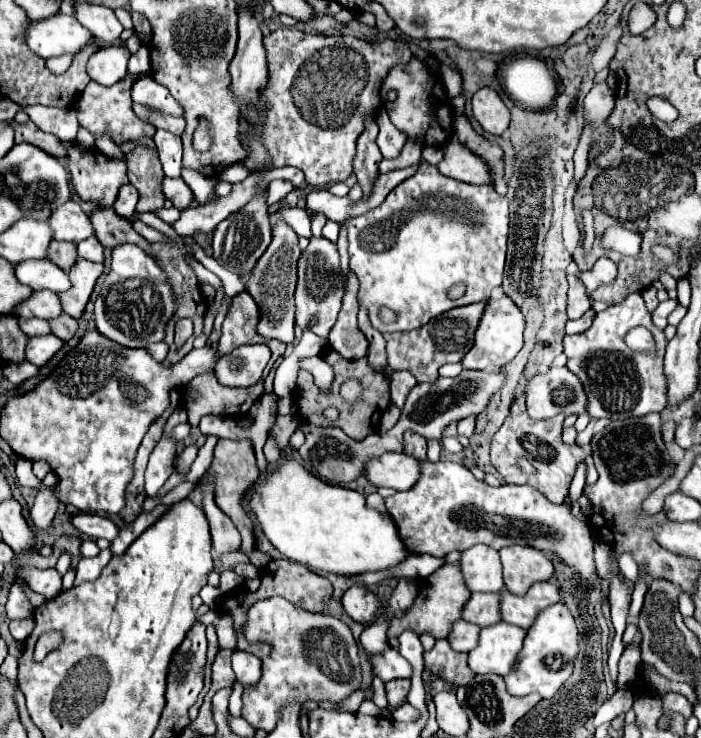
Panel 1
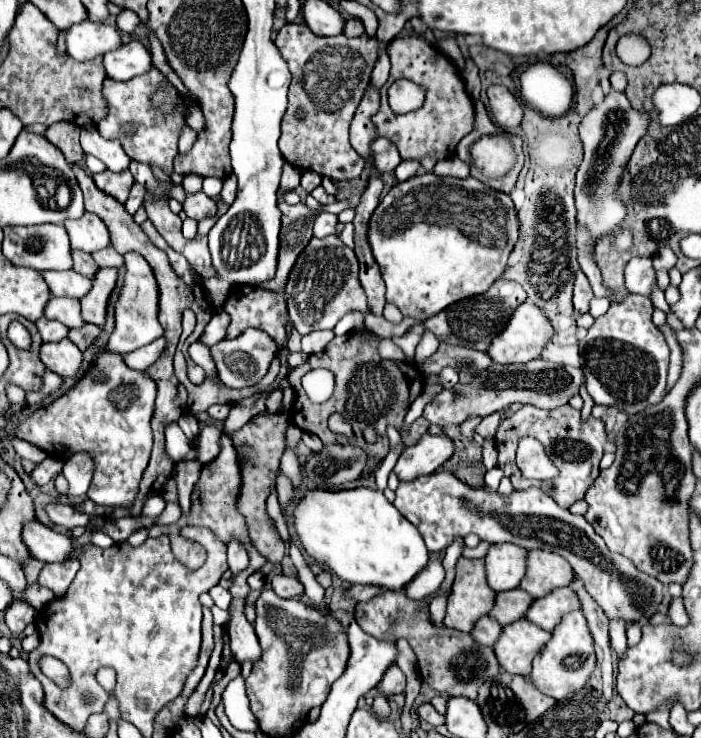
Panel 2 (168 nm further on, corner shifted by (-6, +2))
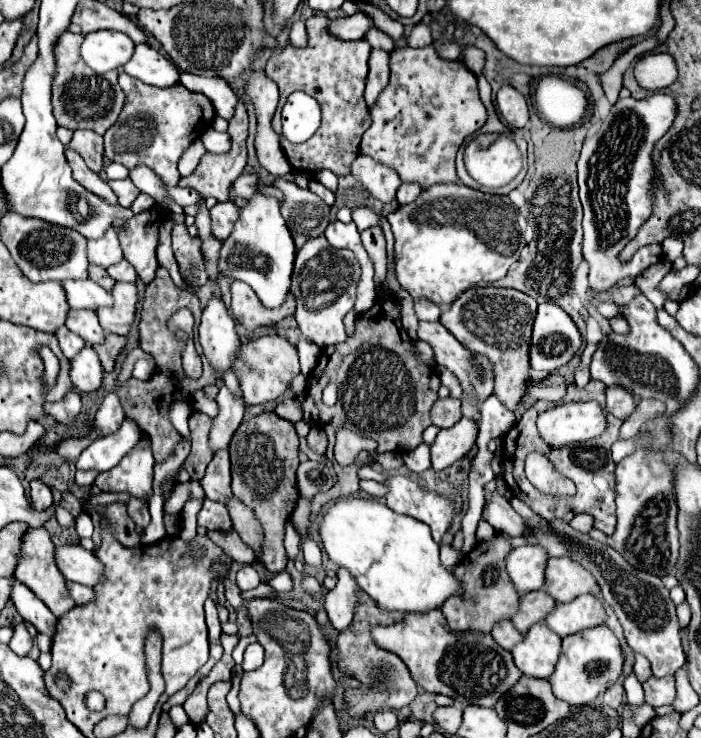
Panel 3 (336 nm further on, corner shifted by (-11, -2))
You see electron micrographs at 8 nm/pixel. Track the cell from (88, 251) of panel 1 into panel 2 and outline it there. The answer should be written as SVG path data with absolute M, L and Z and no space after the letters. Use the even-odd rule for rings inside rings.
M105 247L103 251L95 251L93 259L99 267L115 267L119 269L123 265L123 255L119 255L113 247Z

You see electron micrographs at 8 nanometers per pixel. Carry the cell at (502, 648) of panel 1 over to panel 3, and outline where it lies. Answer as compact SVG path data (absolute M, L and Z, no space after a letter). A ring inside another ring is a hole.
M536 623L512 649L516 667L528 677L550 677L560 659L560 643L546 623Z

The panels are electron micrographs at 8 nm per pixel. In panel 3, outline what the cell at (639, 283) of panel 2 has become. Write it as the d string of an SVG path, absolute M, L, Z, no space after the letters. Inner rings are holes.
M656 93L646 99L618 99L604 119L600 131L594 137L588 137L582 147L582 155L578 159L578 185L580 185L580 201L584 207L584 257L590 263L590 287L594 291L606 291L614 283L624 277L638 277L644 269L658 263L662 259L662 245L644 245L640 247L628 261L620 261L620 251L636 237L640 225L652 215L654 209L654 161L652 151L656 141L670 129L676 119L676 101L666 93Z

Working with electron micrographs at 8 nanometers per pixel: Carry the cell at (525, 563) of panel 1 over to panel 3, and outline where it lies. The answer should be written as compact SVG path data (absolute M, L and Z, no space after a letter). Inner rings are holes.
M554 557L548 561L544 591L548 591L558 603L568 603L578 595L590 593L596 587L596 579L580 563L568 557Z

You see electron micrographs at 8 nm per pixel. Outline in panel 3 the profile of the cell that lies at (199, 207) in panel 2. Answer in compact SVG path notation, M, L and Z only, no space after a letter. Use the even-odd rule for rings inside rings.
M226 201L226 203L216 203L212 209L210 209L210 217L212 217L212 231L214 235L224 241L228 239L228 235L232 233L232 227L238 219L238 213L240 213L240 207L232 201Z

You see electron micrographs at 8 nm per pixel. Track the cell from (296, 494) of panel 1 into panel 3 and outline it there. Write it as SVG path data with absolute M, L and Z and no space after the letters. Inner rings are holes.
M340 499L336 505L328 509L324 515L320 537L324 541L324 549L336 565L346 567L358 581L358 587L370 595L370 599L384 611L400 611L400 613L428 613L440 609L446 599L462 597L464 589L460 579L450 573L438 557L438 543L430 535L430 527L414 517L398 515L388 505L378 503L374 499Z

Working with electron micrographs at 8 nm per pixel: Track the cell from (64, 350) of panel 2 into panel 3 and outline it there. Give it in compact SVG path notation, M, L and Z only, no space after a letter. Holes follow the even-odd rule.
M86 345L76 359L72 359L72 381L80 393L92 393L98 391L104 379L102 363L96 355L96 351Z

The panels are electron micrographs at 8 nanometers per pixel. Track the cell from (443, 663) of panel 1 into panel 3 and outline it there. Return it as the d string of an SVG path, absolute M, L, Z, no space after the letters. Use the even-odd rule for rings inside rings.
M440 609L430 611L430 613L408 613L404 617L402 623L398 625L390 625L390 627L374 627L372 629L372 637L374 641L384 647L386 651L396 653L410 669L412 679L426 691L430 693L440 693L440 695L448 695L454 701L462 703L464 707L468 705L480 705L480 707L494 707L496 699L502 699L522 677L520 669L514 665L512 653L508 653L506 649L502 649L492 635L484 635L484 633L452 633L444 621L444 615Z

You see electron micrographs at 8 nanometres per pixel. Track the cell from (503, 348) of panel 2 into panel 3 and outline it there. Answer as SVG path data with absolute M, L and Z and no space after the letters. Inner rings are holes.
M542 303L538 307L538 315L536 315L534 329L532 329L532 341L530 341L530 365L532 365L532 369L554 373L572 361L572 357L576 355L580 345L582 345L582 335L578 331L576 323L572 321L572 317L556 303Z

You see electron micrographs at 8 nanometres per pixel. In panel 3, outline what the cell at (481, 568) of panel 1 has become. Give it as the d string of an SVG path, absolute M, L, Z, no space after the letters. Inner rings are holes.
M526 545L526 547L516 547L508 559L508 575L516 585L518 593L528 593L536 591L544 585L544 571L548 563L548 553L544 553L542 547L536 545Z

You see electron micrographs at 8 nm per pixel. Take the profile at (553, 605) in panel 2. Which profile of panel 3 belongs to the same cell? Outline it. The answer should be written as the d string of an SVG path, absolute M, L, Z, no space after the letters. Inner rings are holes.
M580 595L570 603L558 603L552 615L546 617L546 625L560 637L580 633L584 629L606 623L604 603L594 595Z

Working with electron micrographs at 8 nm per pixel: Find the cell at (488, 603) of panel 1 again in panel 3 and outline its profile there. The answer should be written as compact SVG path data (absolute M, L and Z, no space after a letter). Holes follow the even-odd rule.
M544 589L530 591L530 593L522 595L520 609L512 617L512 623L520 633L526 633L532 625L544 621L546 615L552 611L552 607L556 607L556 601Z

